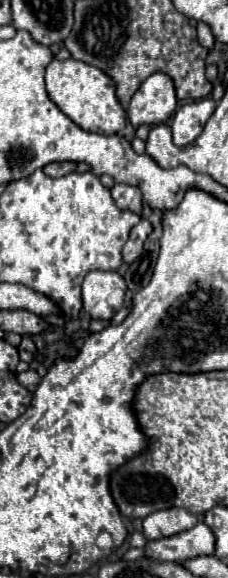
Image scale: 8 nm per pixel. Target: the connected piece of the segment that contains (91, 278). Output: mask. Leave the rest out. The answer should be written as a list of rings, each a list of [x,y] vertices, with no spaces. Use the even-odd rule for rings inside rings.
[[[89,272],[83,280],[83,308],[95,320],[111,320],[125,304],[125,290],[117,272]]]

